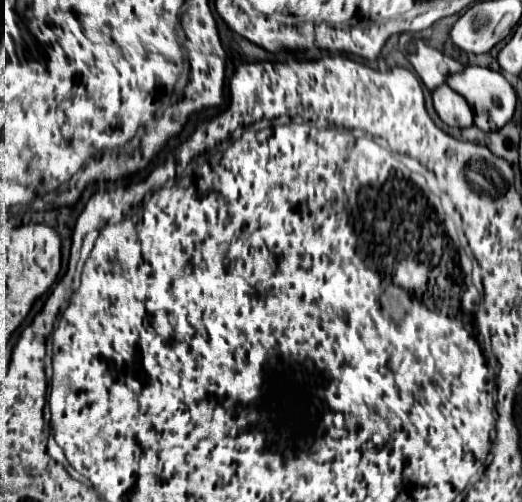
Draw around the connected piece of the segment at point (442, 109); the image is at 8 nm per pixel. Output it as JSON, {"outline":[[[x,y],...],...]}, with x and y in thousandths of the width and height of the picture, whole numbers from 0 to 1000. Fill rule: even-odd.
{"outline":[[[860,169],[837,173],[826,193],[830,193],[833,221],[849,245],[856,245],[860,253],[902,253],[906,249],[902,213]]]}

